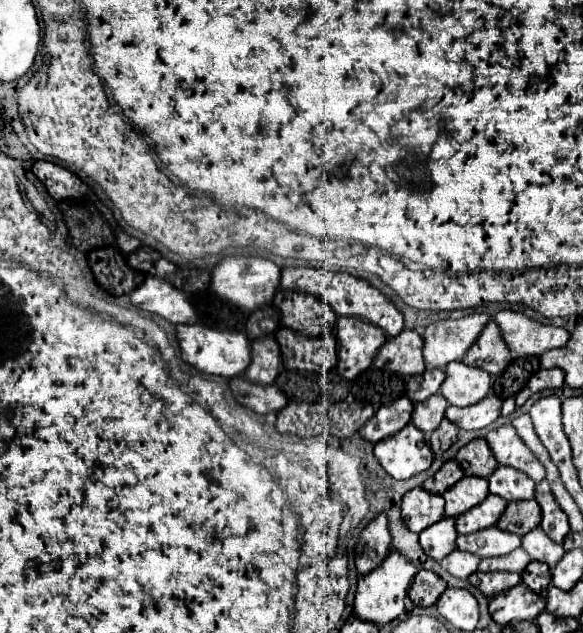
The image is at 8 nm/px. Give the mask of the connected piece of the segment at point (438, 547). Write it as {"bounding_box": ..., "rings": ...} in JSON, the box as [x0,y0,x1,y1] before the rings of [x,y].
{"bounding_box":[420,517,456,561],"rings":[[[444,517],[438,523],[430,525],[420,533],[420,545],[436,561],[442,561],[448,553],[456,549],[456,529],[454,529],[454,519]]]}

